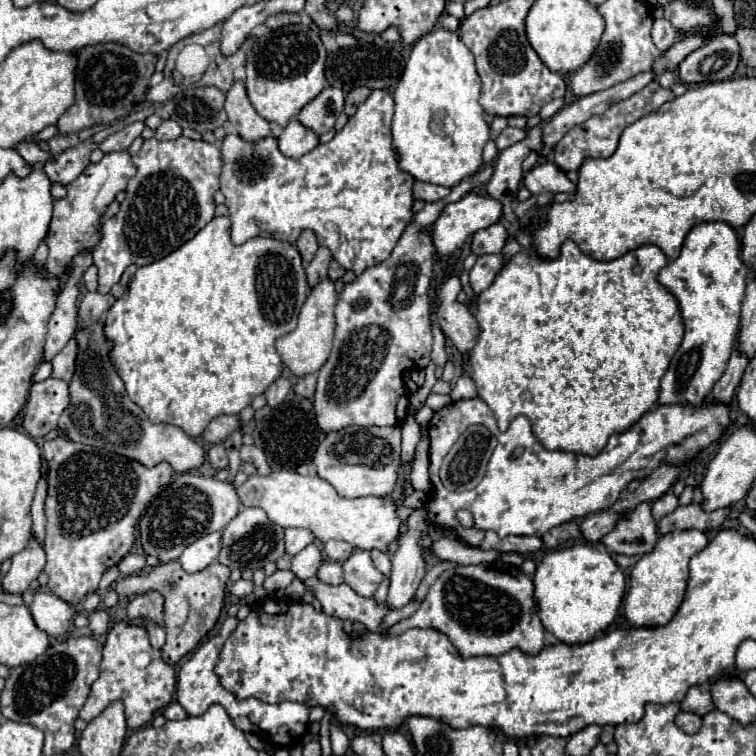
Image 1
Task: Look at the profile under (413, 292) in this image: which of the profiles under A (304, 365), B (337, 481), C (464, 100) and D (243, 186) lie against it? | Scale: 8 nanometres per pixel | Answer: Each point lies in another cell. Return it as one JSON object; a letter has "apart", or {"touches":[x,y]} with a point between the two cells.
{"A":{"touches":[332,337]},"B":{"touches":[361,426]},"C":{"touches":[467,176]},"D":{"touches":[391,250]}}

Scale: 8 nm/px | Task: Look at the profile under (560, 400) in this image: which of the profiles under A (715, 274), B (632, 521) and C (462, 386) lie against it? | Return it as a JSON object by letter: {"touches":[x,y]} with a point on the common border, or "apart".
{"A":{"touches":[682,322]},"B":"apart","C":{"touches":[471,378]}}

